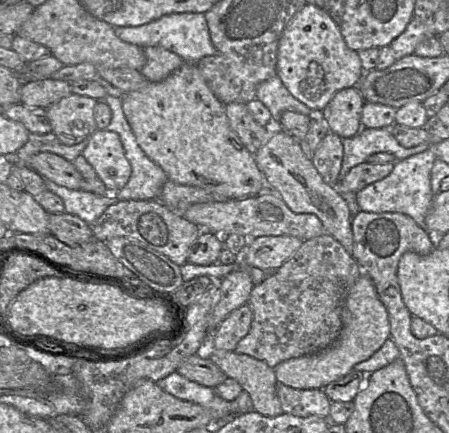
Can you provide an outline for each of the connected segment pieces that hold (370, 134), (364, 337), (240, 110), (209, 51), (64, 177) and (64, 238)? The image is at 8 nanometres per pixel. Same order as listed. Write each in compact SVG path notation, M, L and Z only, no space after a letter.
M362 128L361 131L350 138L342 138L343 160L339 175L339 182L346 176L351 168L367 161L375 153L388 152L393 154L397 161L426 151L430 144L405 148L399 144L388 128Z
M362 274L350 288L341 310L342 328L335 342L309 355L292 358L275 368L278 383L295 389L322 389L346 376L356 364L369 359L390 337L388 312L381 302L374 283Z
M229 103L225 105L225 110L231 129L247 150L255 155L267 143L271 128L258 124L245 103Z
M204 13L169 14L141 26L115 27L114 32L126 43L142 48L158 46L167 49L177 54L185 63L197 63L203 57L218 54L211 41Z
M49 152L37 153L24 157L24 165L37 172L43 179L49 179L59 186L72 190L81 189L83 177L72 162L59 155Z
M66 212L49 214L49 233L71 247L76 247L95 239L91 225Z

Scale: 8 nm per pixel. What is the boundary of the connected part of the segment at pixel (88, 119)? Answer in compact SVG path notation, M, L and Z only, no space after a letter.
M72 93L46 109L52 133L62 144L78 144L98 129L94 118L97 102Z

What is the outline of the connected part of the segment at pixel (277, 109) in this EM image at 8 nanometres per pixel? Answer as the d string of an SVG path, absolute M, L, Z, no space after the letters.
M277 75L258 85L256 99L269 109L272 114L272 125L275 126L285 111L294 111L316 117L310 108L291 95Z

